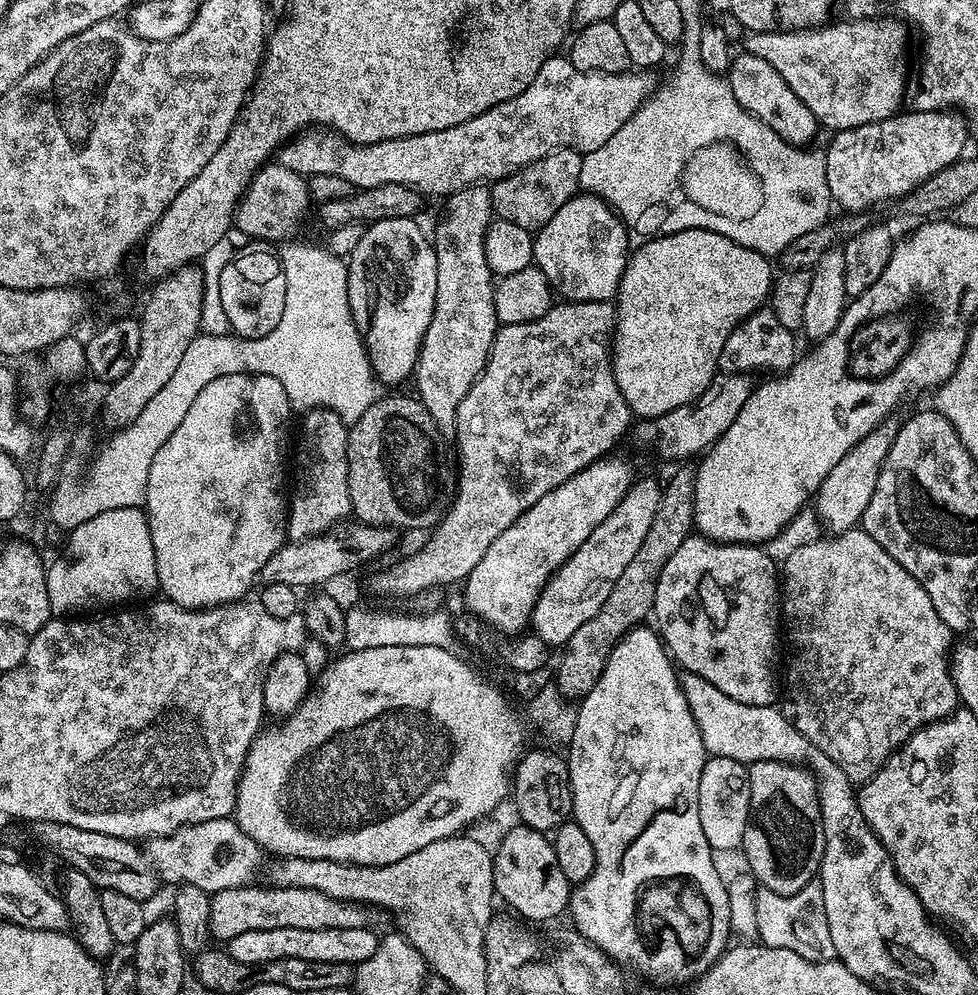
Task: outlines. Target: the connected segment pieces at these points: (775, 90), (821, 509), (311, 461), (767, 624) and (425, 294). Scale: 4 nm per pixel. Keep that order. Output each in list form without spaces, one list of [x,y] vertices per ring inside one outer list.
[[[746,51],[733,55],[726,79],[742,110],[754,114],[754,118],[770,126],[770,130],[774,130],[774,134],[781,136],[786,143],[811,145],[808,143],[815,138],[818,125],[814,114],[810,114],[810,106],[806,106],[806,102],[802,102],[802,98],[798,98],[798,94],[794,94],[790,86],[786,86],[782,74],[778,74],[778,70],[774,70],[774,66],[766,62],[766,58],[758,58]]]
[[[896,418],[882,421],[877,428],[870,430],[870,434],[866,434],[866,438],[859,440],[850,449],[846,458],[842,458],[842,462],[838,462],[838,466],[834,466],[830,474],[826,474],[822,486],[814,497],[814,511],[819,516],[821,525],[829,533],[845,532],[863,521],[864,511],[866,506],[870,506],[874,486],[878,482],[880,468],[886,460],[886,454],[890,452],[890,446],[894,444],[900,426],[901,421]]]
[[[313,408],[303,413],[301,420],[304,421],[300,424],[300,441],[296,444],[296,485],[290,488],[286,533],[292,542],[331,533],[339,520],[352,516],[348,485],[349,425],[328,408]]]
[[[690,534],[682,546],[674,550],[670,562],[662,566],[652,607],[654,624],[665,649],[679,667],[681,664],[681,669],[706,678],[710,686],[718,686],[718,690],[722,690],[726,698],[734,698],[734,702],[746,702],[746,706],[775,705],[778,700],[776,631],[782,628],[782,608],[778,603],[781,592],[777,561],[769,558],[763,547],[719,544],[717,540]]]
[[[407,216],[367,225],[357,248],[346,260],[352,317],[364,338],[376,378],[385,385],[400,384],[415,373],[420,347],[436,305],[436,249],[416,223],[413,217]]]

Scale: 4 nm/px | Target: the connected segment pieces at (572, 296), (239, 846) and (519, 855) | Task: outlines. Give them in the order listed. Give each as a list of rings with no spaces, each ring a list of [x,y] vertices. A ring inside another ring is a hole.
[[[584,192],[573,196],[550,218],[546,226],[535,233],[532,243],[533,263],[546,274],[549,287],[563,301],[613,301],[630,254],[628,239],[630,233],[616,212],[604,200]]]
[[[223,816],[214,818],[210,822],[198,822],[197,824],[185,824],[178,831],[172,832],[168,836],[154,836],[147,841],[142,848],[145,858],[152,863],[152,869],[156,871],[157,877],[164,880],[171,886],[189,884],[198,886],[198,889],[204,890],[209,894],[215,894],[222,890],[231,888],[241,888],[243,884],[253,883],[260,872],[260,863],[266,859],[264,849],[254,842],[254,838],[249,836],[236,825],[235,819]]]
[[[521,822],[516,826],[494,848],[492,869],[496,896],[506,900],[513,908],[511,911],[525,921],[552,920],[560,915],[563,917],[567,913],[568,900],[572,897],[574,888],[558,866],[553,841],[545,833],[528,828]]]

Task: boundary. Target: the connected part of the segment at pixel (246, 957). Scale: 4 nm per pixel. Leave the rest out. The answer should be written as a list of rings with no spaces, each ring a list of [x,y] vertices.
[[[335,928],[334,930],[250,930],[226,942],[226,951],[234,962],[261,964],[278,962],[278,958],[306,958],[310,962],[342,962],[353,966],[366,962],[378,950],[381,937],[366,928]]]

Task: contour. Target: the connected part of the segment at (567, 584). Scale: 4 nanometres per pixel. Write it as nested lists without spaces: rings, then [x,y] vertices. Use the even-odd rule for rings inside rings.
[[[637,479],[618,506],[614,506],[611,514],[596,527],[594,534],[590,534],[590,538],[586,538],[586,542],[582,542],[571,558],[548,579],[532,611],[530,628],[535,636],[549,646],[563,646],[578,626],[590,622],[590,618],[602,610],[602,602],[610,598],[614,582],[618,582],[630,558],[638,554],[646,530],[650,530],[650,522],[654,522],[661,491],[659,483]]]

